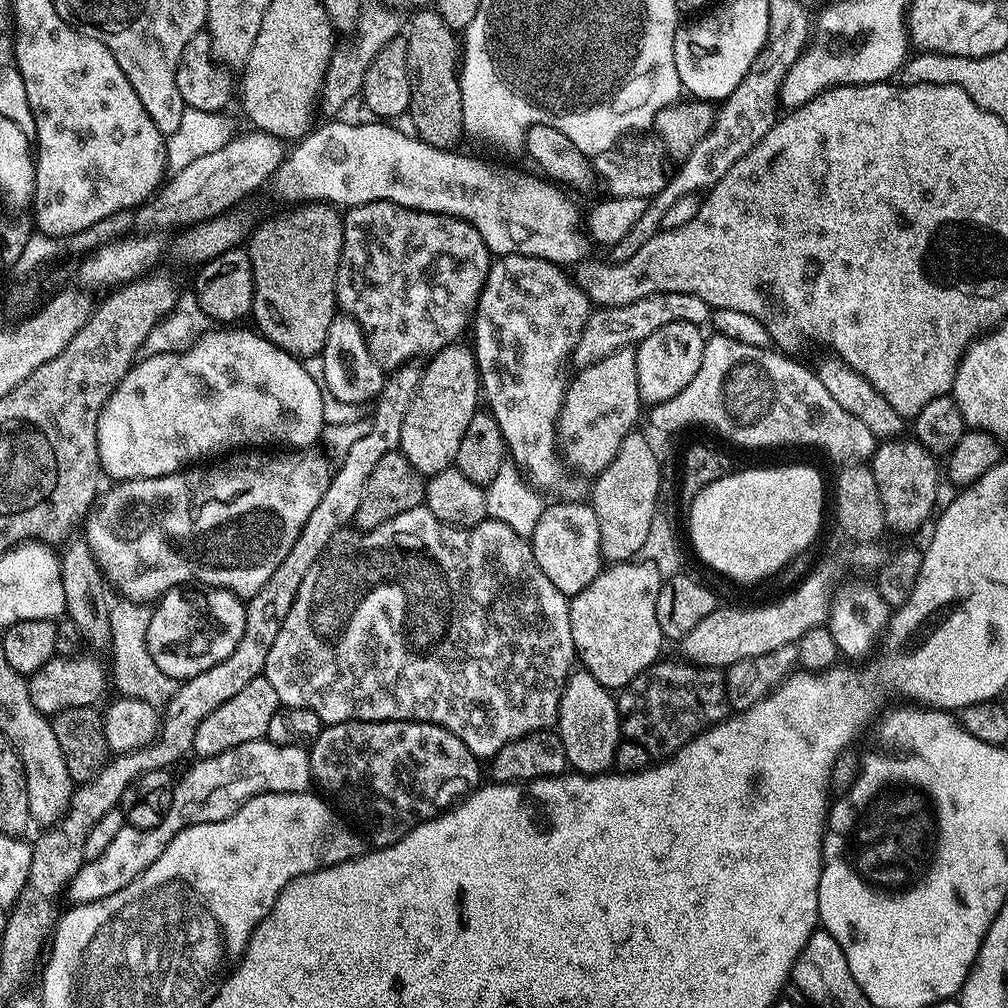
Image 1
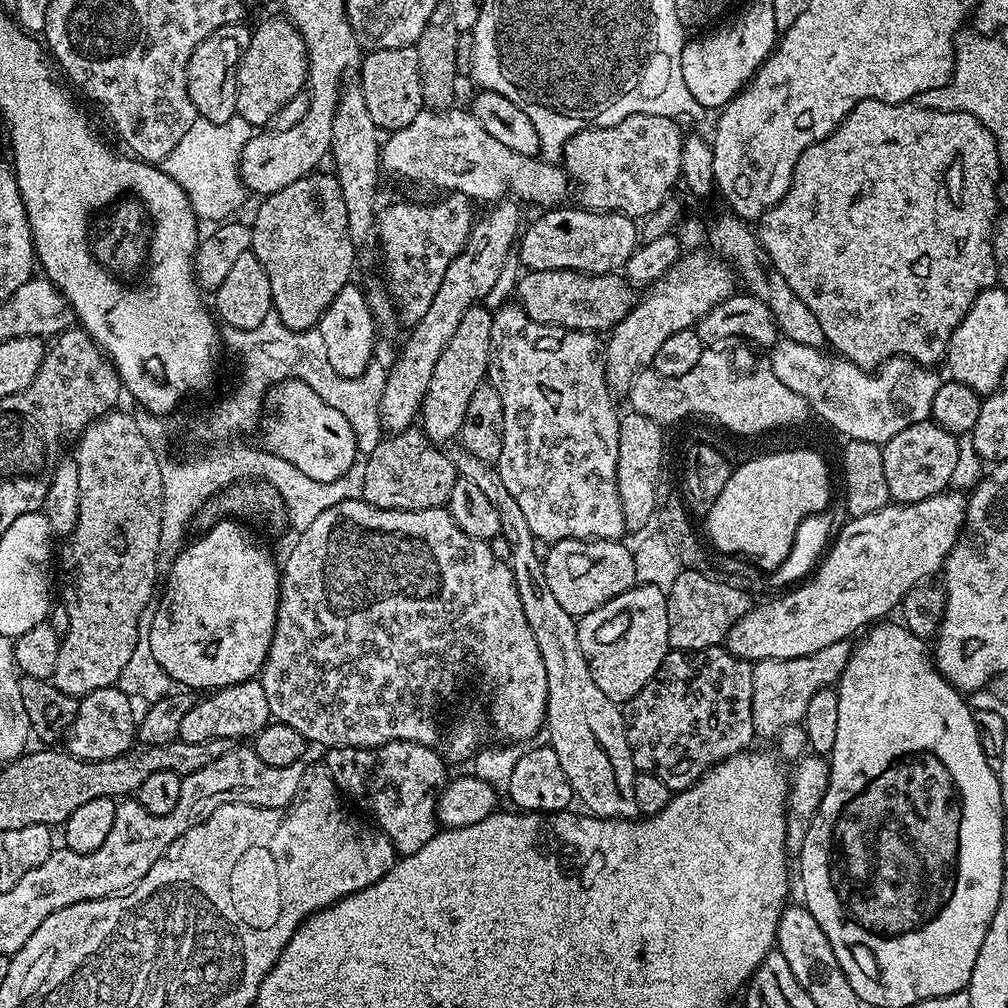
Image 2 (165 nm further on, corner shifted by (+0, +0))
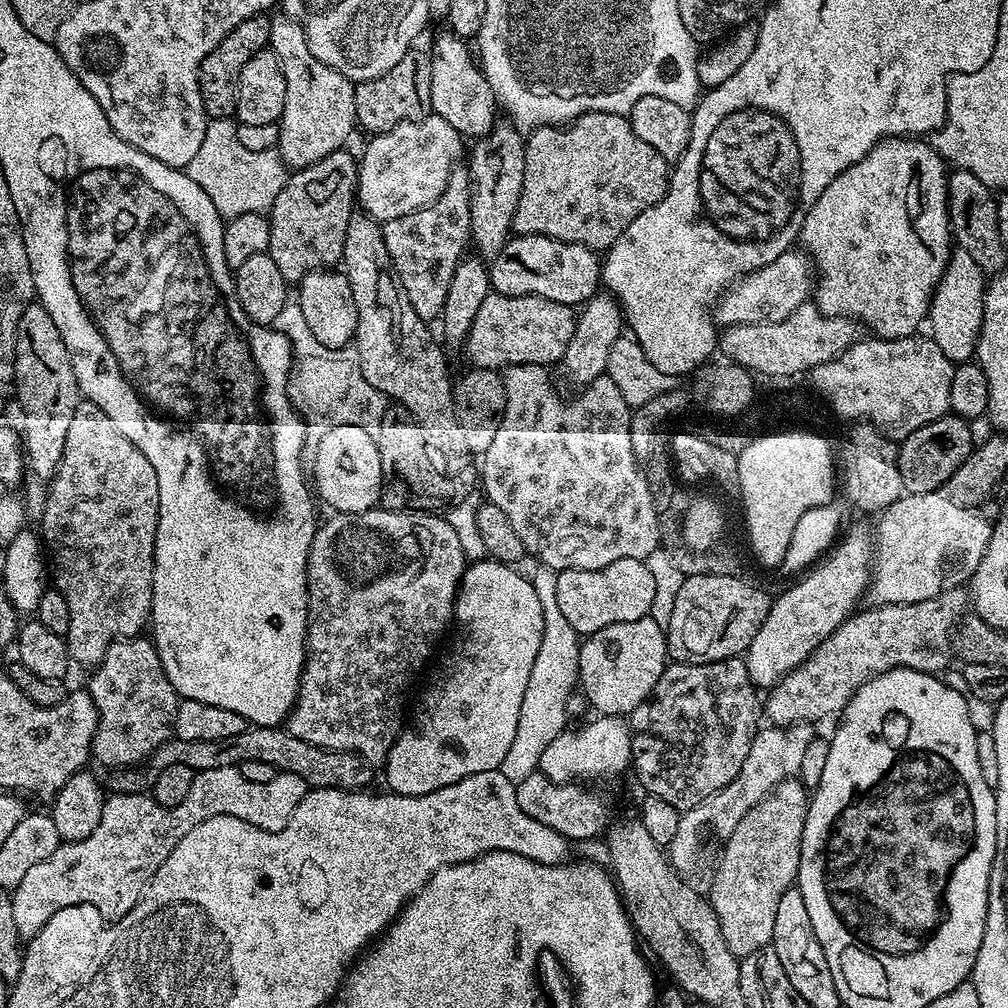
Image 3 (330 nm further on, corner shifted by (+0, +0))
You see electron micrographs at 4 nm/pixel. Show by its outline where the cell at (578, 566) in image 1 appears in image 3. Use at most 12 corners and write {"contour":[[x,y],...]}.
{"contour":[[618,558],[556,573],[558,607],[581,637],[649,615],[647,563]]}

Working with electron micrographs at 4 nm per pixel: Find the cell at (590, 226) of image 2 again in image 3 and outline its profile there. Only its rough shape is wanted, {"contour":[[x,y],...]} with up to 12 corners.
{"contour":[[515,235],[489,263],[493,291],[576,308],[602,260],[580,243]]}

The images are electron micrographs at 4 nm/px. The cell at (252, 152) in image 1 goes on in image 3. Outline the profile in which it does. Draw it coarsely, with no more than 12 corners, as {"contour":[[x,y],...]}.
{"contour":[[271,17],[286,78],[280,159],[341,151],[356,123],[349,81],[312,56],[299,23]]}

